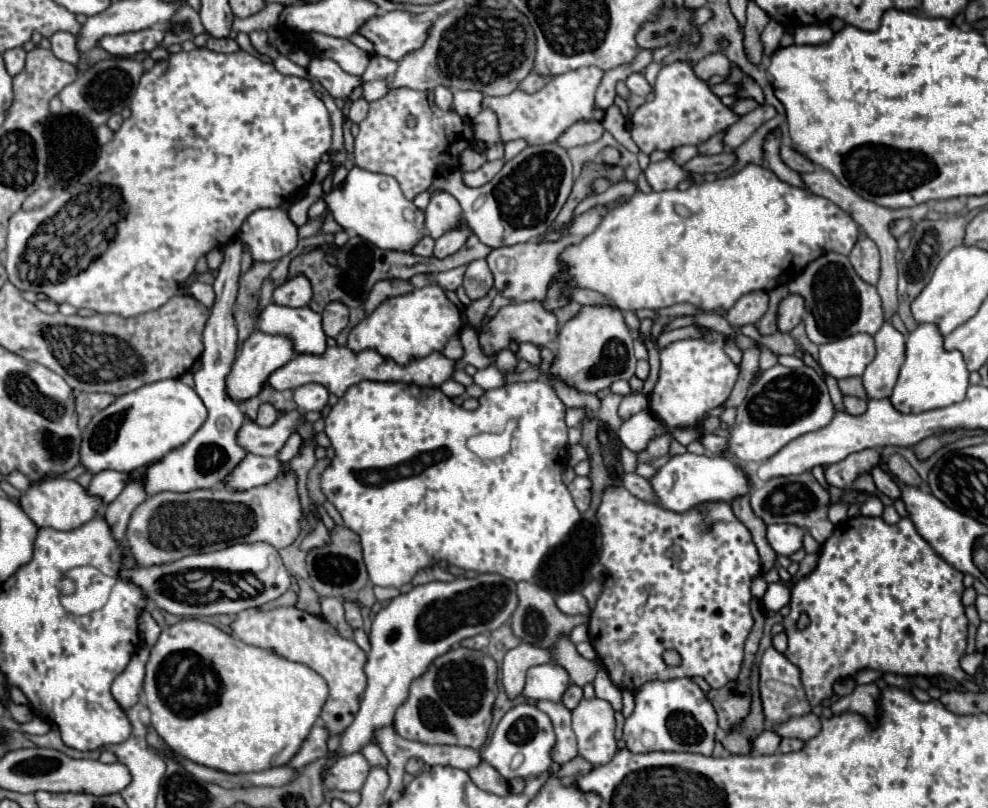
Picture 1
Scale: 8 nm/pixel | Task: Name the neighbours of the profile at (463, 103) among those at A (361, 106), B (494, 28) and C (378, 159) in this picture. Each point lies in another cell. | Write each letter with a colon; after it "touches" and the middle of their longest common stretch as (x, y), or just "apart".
A: apart
B: touches (469, 89)
C: touches (460, 116)

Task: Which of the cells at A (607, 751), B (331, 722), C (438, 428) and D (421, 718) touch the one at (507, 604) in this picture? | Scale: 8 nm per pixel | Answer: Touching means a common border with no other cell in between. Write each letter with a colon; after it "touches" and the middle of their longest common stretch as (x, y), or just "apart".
A: apart
B: touches (361, 695)
C: touches (499, 574)
D: touches (418, 677)

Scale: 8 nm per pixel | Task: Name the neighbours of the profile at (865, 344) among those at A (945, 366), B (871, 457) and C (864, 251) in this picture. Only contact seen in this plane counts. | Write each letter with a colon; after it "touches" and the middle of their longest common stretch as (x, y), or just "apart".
A: apart
B: apart
C: apart

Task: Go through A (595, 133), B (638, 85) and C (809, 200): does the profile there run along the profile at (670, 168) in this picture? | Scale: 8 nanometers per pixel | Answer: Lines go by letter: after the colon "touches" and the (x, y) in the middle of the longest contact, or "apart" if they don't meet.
A: apart
B: apart
C: touches (664, 189)

